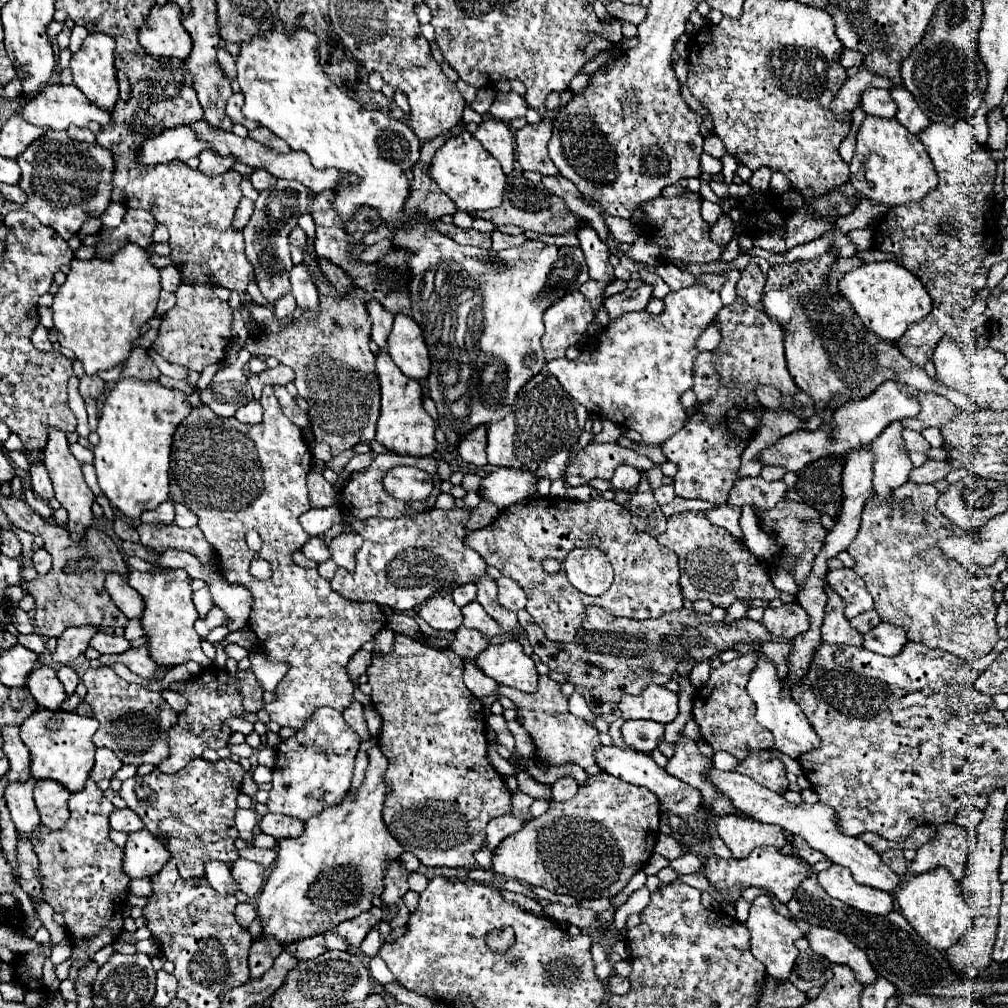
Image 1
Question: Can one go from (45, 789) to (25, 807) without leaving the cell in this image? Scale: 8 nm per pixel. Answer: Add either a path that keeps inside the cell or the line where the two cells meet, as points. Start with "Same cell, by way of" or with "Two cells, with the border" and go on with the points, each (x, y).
Two cells, with the border (36, 781), (34, 783), (33, 788), (33, 798), (38, 810), (38, 815), (40, 817), (40, 825)

